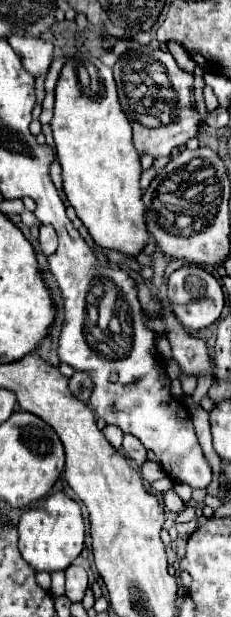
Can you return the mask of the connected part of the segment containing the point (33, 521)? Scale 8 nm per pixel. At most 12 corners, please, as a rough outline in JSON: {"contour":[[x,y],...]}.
{"contour":[[52,493],[18,521],[36,571],[66,571],[84,549],[80,507]]}

